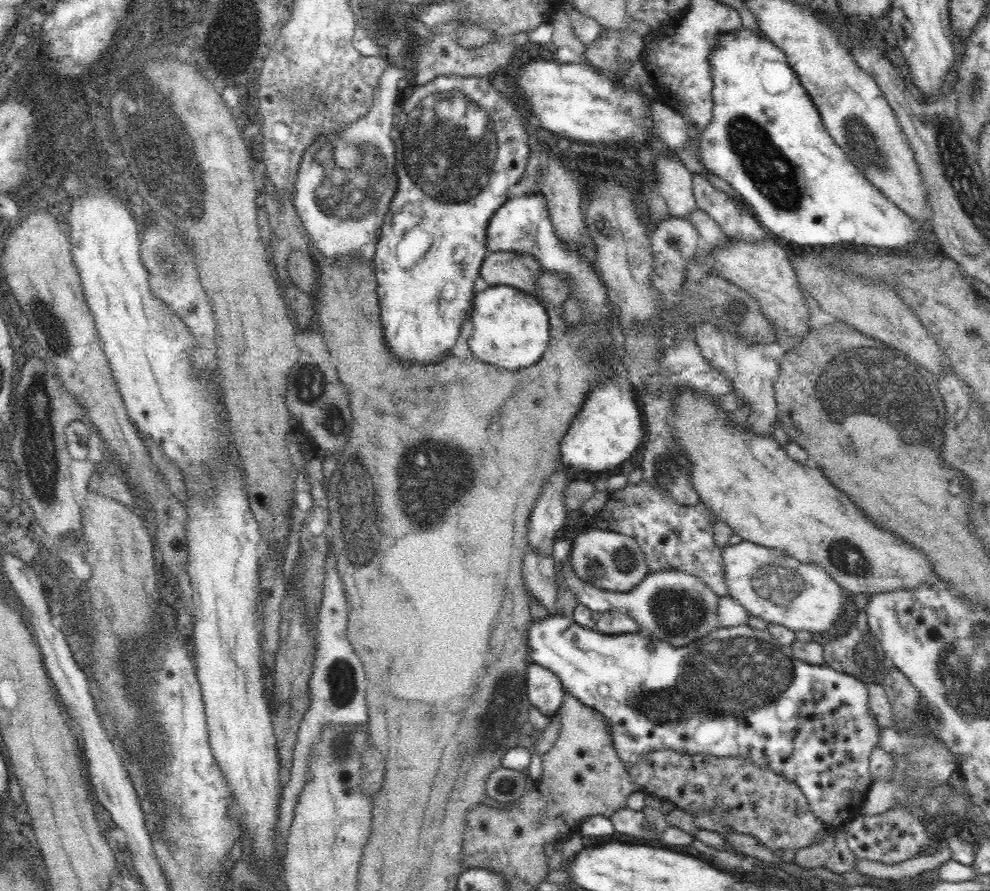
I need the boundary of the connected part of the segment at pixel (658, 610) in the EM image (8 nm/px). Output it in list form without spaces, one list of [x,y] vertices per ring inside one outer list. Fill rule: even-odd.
[[[570,560],[562,564],[564,577],[568,589],[575,592],[576,600],[590,610],[601,613],[618,610],[640,625],[640,631],[657,636],[674,647],[682,647],[692,640],[700,640],[710,634],[716,627],[720,627],[717,606],[720,596],[706,587],[698,576],[678,570],[662,570],[650,573],[630,592],[621,593],[600,589],[588,582],[583,582],[573,570]]]

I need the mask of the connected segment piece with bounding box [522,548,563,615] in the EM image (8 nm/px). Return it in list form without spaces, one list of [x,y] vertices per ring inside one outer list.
[[[528,552],[523,558],[524,583],[527,590],[541,602],[550,615],[563,615],[555,609],[558,589],[556,587],[556,572],[558,571],[552,557],[538,552]]]

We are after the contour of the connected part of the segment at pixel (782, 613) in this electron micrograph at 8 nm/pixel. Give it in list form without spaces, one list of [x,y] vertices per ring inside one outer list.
[[[746,540],[734,546],[726,546],[722,560],[729,596],[739,602],[748,614],[763,618],[767,623],[781,624],[793,631],[807,630],[812,634],[819,632],[826,635],[834,629],[840,618],[844,619],[846,616],[846,591],[822,567],[803,563],[792,564],[790,558],[784,556],[784,552],[770,550]]]

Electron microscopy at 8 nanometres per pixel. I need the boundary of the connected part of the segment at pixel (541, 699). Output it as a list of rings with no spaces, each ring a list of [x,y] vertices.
[[[532,663],[527,668],[527,695],[532,705],[542,714],[556,715],[564,698],[564,685],[549,668]]]

